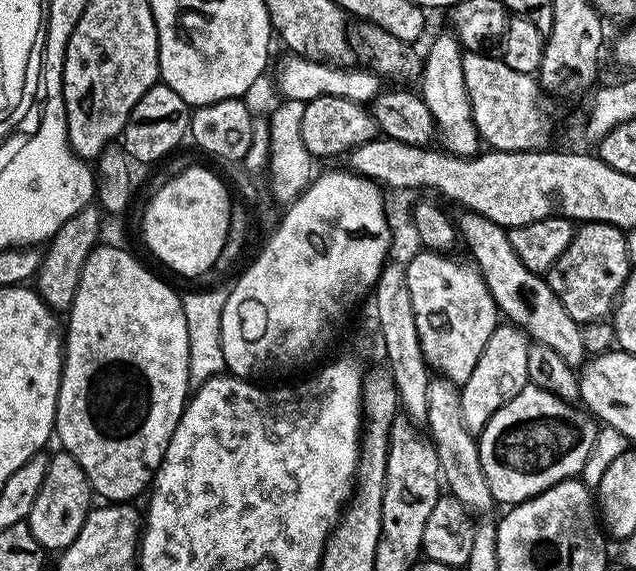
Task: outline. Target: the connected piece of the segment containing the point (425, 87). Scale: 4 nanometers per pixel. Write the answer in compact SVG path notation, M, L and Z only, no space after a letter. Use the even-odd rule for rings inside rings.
M455 34L440 35L428 47L428 56L422 59L424 80L418 86L420 98L426 101L436 122L438 139L449 155L471 157L481 150L482 138L472 116L471 98L463 75L465 52Z

